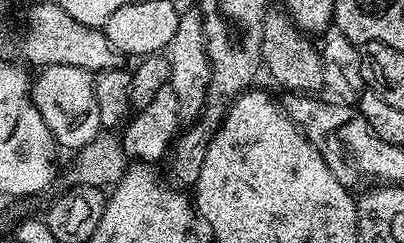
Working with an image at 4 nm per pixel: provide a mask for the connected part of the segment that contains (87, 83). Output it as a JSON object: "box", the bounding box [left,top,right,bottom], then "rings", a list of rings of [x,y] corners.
{"box":[33,65,103,148],"rings":[[[73,65],[43,67],[33,76],[34,104],[36,109],[40,109],[40,117],[44,117],[44,125],[48,125],[59,148],[82,148],[92,142],[103,130],[100,105],[96,105],[94,77],[95,72],[75,69]]]}

